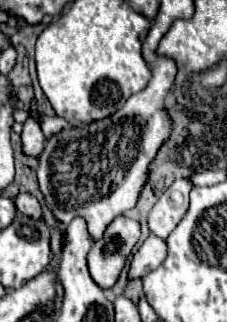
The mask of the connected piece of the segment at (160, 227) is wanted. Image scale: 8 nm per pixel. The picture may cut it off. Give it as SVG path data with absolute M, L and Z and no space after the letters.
M177 179L153 205L149 211L149 231L155 237L167 239L167 235L177 227L189 209L191 183L187 179Z

